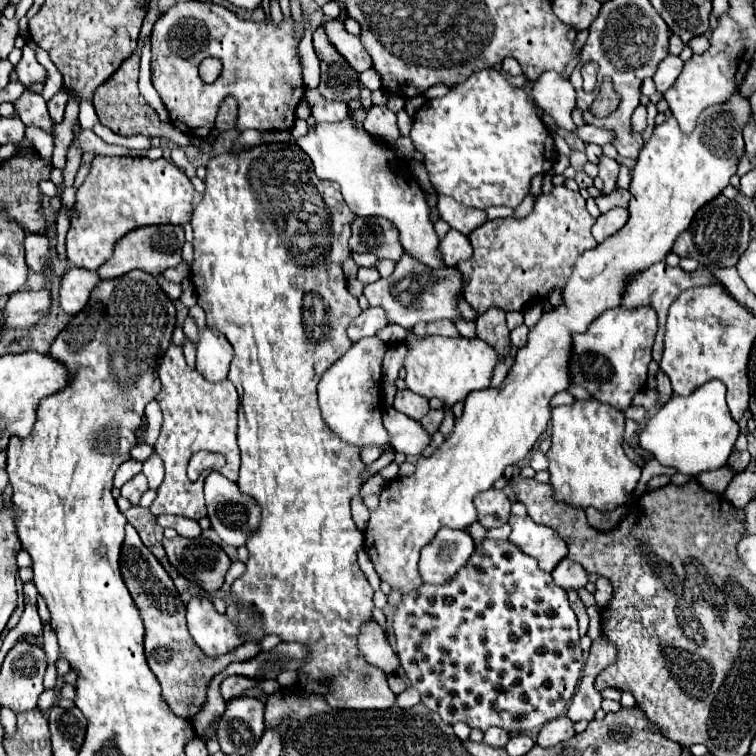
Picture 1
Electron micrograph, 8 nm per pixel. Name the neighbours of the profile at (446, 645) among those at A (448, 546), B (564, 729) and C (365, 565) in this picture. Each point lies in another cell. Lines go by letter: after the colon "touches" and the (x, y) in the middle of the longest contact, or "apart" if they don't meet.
A: touches (454, 574)
B: touches (550, 720)
C: apart

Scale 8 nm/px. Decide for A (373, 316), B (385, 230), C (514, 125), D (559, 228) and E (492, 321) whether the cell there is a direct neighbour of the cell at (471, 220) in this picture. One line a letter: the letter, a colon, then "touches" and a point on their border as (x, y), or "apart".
A: apart
B: apart
C: touches (460, 202)
D: touches (478, 228)
E: apart

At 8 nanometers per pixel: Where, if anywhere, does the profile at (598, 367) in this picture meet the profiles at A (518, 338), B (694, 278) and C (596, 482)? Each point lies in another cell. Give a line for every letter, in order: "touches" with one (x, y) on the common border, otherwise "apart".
A: apart
B: touches (657, 323)
C: touches (607, 404)

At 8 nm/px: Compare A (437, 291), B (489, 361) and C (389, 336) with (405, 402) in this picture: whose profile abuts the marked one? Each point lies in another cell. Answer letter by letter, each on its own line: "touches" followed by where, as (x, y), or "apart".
A: apart
B: touches (417, 393)
C: apart

